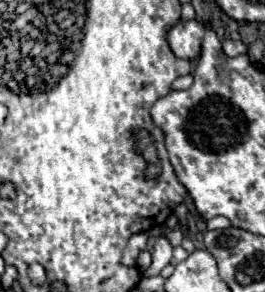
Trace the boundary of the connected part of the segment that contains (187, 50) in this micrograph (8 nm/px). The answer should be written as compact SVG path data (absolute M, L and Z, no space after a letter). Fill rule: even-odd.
M180 20L166 32L166 40L170 44L170 50L178 58L192 60L200 54L200 44L204 38L204 24L198 20Z

